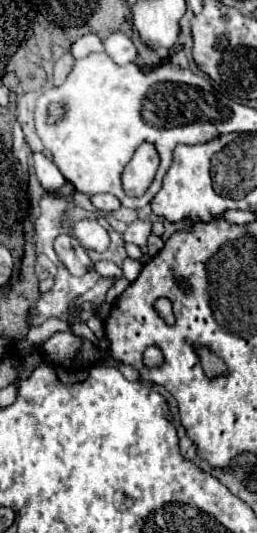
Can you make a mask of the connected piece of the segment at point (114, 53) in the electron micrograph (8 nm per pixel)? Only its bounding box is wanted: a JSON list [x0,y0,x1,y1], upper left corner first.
[103,33,137,65]

